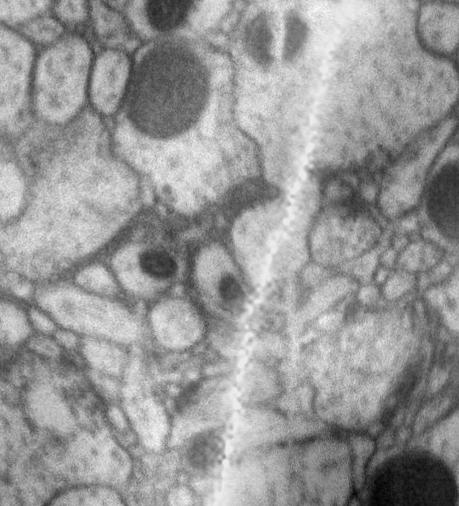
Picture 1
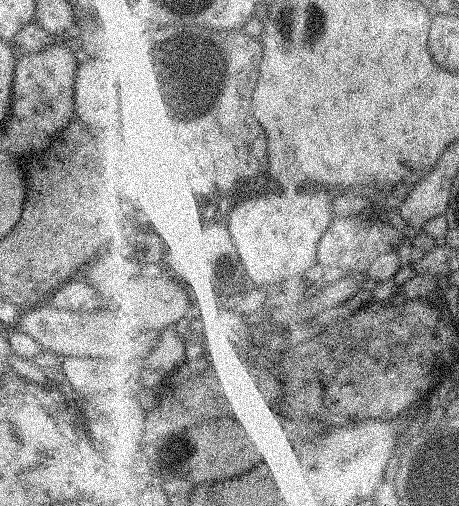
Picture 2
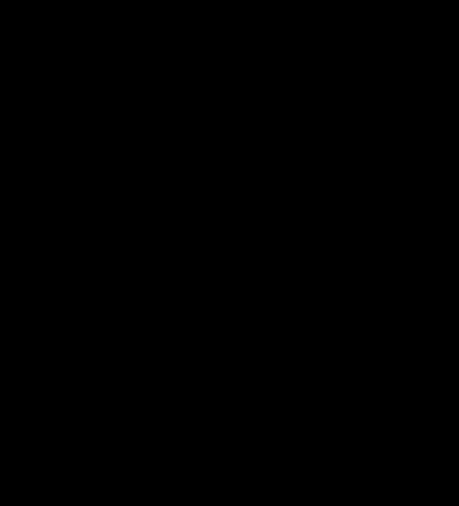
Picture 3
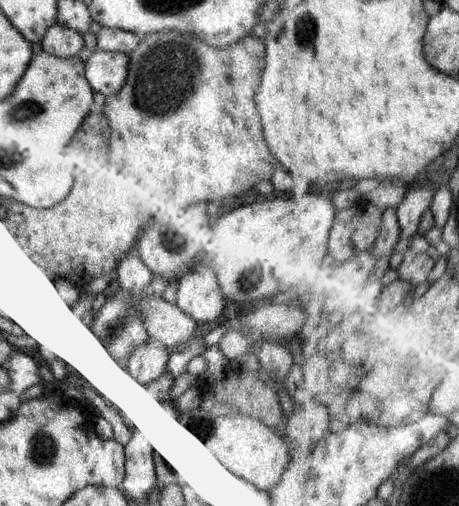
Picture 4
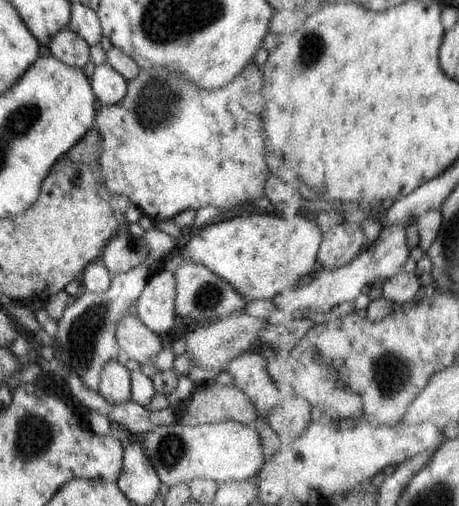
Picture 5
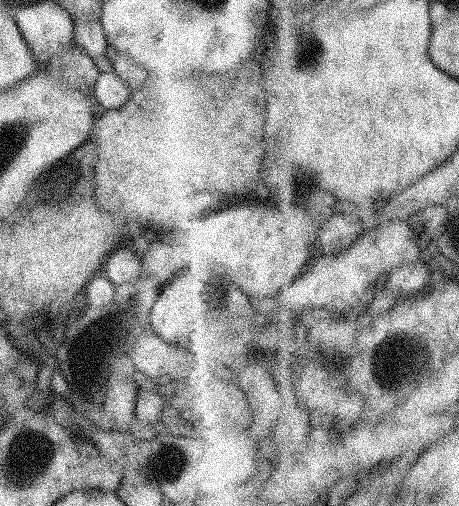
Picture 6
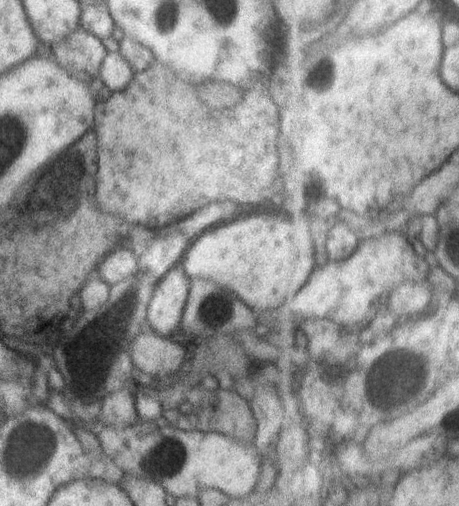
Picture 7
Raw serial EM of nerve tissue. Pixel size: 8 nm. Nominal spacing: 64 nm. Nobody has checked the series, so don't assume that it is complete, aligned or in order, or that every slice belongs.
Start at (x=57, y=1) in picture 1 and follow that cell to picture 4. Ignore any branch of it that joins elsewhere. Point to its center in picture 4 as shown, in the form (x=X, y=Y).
(x=71, y=14)

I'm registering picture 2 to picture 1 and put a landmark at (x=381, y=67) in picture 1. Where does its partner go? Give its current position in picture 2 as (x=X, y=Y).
(x=393, y=79)

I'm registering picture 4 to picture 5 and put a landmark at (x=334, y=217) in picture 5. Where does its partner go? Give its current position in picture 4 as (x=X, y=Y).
(x=346, y=200)

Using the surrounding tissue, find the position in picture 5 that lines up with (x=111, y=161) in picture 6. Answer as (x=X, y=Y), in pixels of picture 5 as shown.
(x=111, y=154)

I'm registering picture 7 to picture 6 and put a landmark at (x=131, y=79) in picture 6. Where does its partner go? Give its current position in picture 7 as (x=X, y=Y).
(x=136, y=58)

